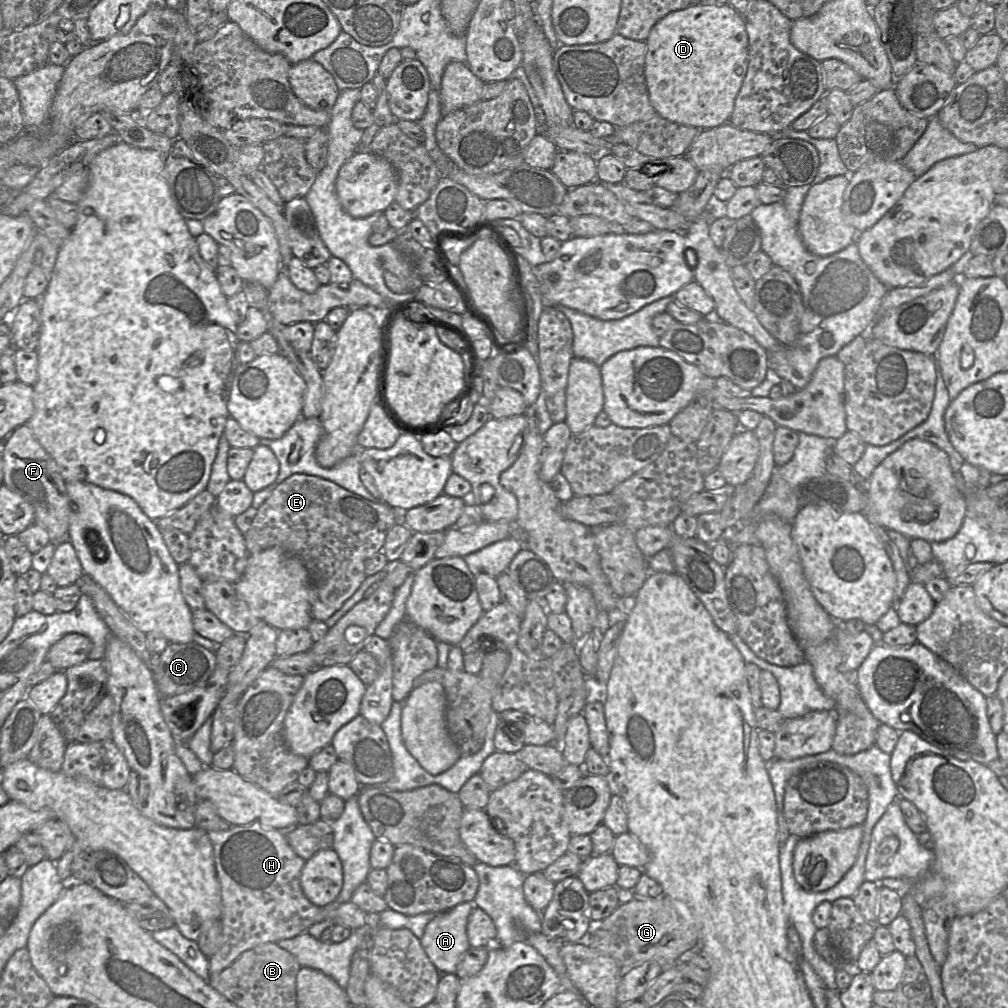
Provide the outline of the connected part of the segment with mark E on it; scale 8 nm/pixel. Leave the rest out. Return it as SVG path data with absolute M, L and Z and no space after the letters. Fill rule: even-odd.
M295 473L288 478L286 478L283 482L281 482L271 493L271 495L262 503L262 505L257 509L257 514L253 519L251 527L244 534L245 545L248 553L256 554L265 549L271 547L279 547L283 549L286 553L294 555L298 557L305 568L307 569L309 582L310 582L310 603L311 603L311 617L312 620L320 620L325 621L330 616L332 616L337 610L341 608L343 603L349 599L353 593L358 589L363 580L365 579L365 561L372 557L379 551L382 551L385 538L389 530L400 520L400 514L403 512L399 512L395 508L391 507L384 501L370 501L358 494L355 494L338 484L320 478L318 476L307 475L302 473Z

